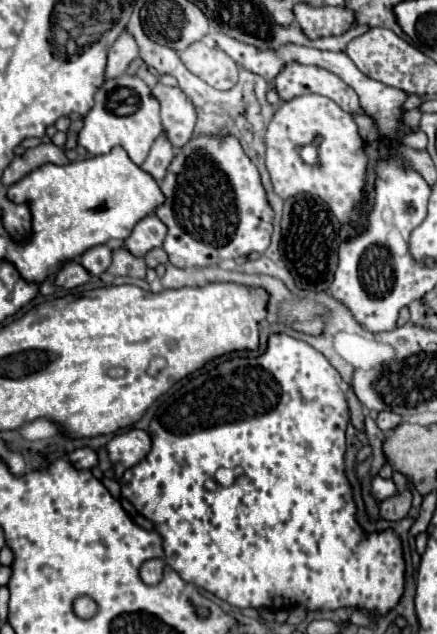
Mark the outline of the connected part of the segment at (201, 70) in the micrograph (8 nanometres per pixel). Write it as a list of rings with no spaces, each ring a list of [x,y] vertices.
[[[194,43],[180,53],[182,63],[200,79],[216,89],[232,89],[238,81],[236,63],[218,47]]]

